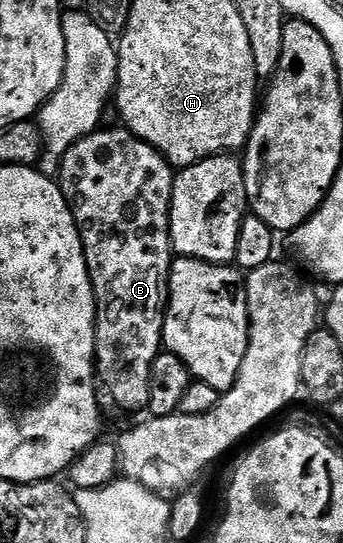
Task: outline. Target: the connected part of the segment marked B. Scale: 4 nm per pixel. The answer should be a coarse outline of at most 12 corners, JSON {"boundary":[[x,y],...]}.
{"boundary":[[125,127],[59,168],[95,292],[95,371],[149,403],[176,170]]}

